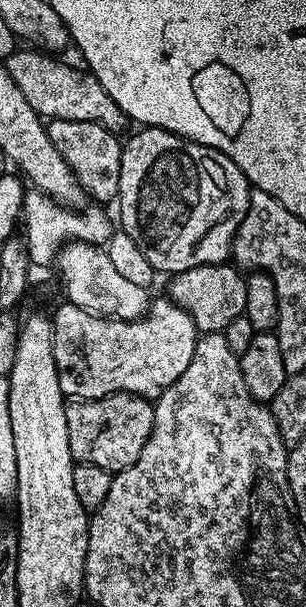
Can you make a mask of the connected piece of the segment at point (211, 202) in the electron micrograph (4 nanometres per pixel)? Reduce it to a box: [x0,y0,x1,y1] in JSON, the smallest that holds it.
[116,127,252,276]

